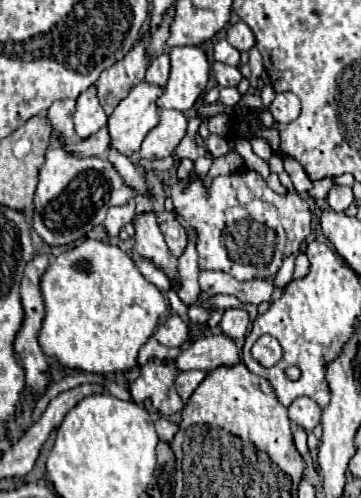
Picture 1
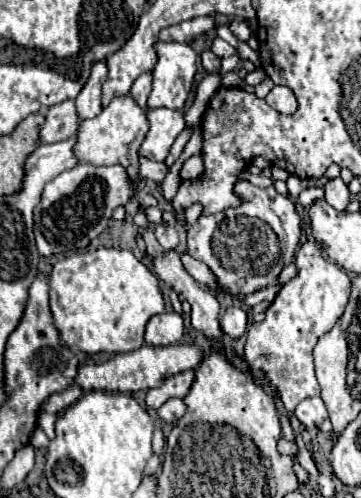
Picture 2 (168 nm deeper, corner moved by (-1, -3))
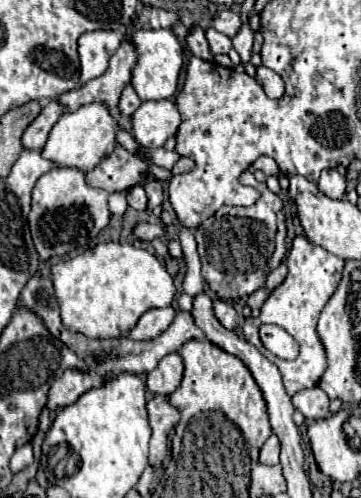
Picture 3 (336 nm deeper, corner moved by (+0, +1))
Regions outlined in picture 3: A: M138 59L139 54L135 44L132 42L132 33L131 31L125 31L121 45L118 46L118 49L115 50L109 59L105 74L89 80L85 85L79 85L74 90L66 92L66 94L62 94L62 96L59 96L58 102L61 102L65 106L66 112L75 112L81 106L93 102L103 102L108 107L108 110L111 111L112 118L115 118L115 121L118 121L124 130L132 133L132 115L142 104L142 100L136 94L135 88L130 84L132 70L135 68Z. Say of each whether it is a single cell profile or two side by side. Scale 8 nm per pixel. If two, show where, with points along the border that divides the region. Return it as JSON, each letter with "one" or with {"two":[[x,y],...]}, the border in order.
{"A":{"two":[[129,84],[122,89],[117,106],[123,115],[131,117]]}}

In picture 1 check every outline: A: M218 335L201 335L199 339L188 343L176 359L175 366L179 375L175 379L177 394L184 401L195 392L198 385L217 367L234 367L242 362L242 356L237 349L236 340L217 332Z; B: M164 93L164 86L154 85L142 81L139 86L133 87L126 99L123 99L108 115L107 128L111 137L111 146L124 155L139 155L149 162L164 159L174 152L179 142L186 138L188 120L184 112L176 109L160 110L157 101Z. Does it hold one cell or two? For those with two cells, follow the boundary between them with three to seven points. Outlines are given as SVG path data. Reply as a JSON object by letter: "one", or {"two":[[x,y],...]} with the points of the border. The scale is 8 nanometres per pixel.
{"A":{"two":[[179,372],[198,369],[204,370],[207,373]]},"B":{"two":[[160,110],[158,113],[159,120],[144,136],[137,151],[138,154]]}}

